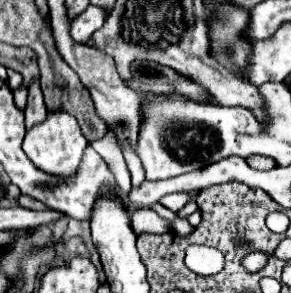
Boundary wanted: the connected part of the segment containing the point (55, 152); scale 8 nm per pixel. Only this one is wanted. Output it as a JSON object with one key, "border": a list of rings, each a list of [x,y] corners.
{"border":[[[64,111],[48,113],[46,121],[40,123],[40,125],[36,125],[36,127],[32,127],[26,133],[26,139],[24,139],[24,151],[26,151],[28,159],[40,171],[44,171],[48,175],[62,177],[62,179],[68,179],[70,175],[76,173],[76,169],[80,167],[80,161],[82,161],[82,155],[84,155],[86,145],[88,145],[88,141],[82,135],[78,121],[72,115],[64,113]]]}

